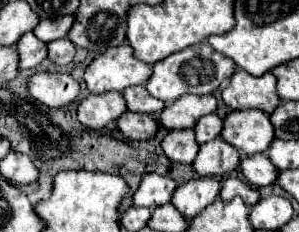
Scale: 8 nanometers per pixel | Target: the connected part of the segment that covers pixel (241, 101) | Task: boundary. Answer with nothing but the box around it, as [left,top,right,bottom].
[222,70,280,114]

